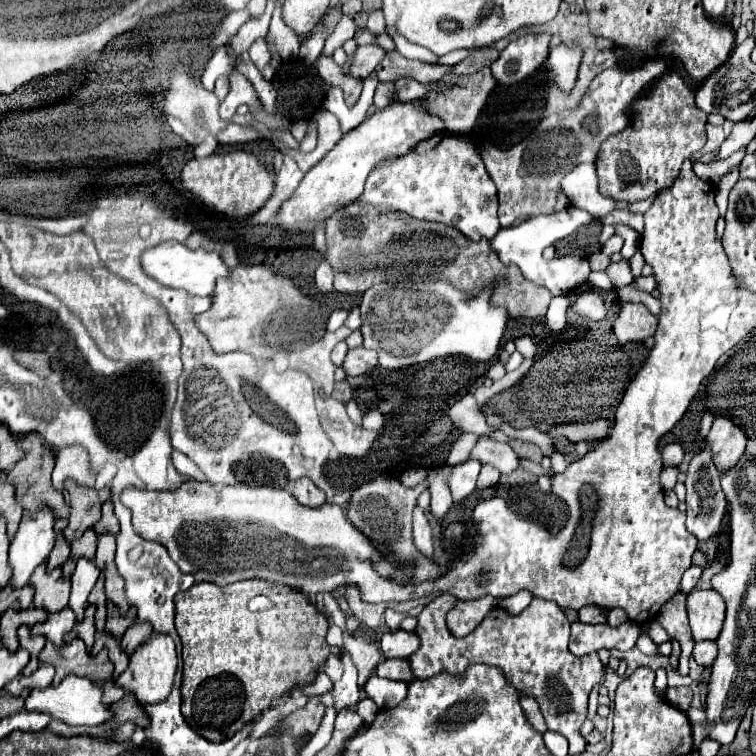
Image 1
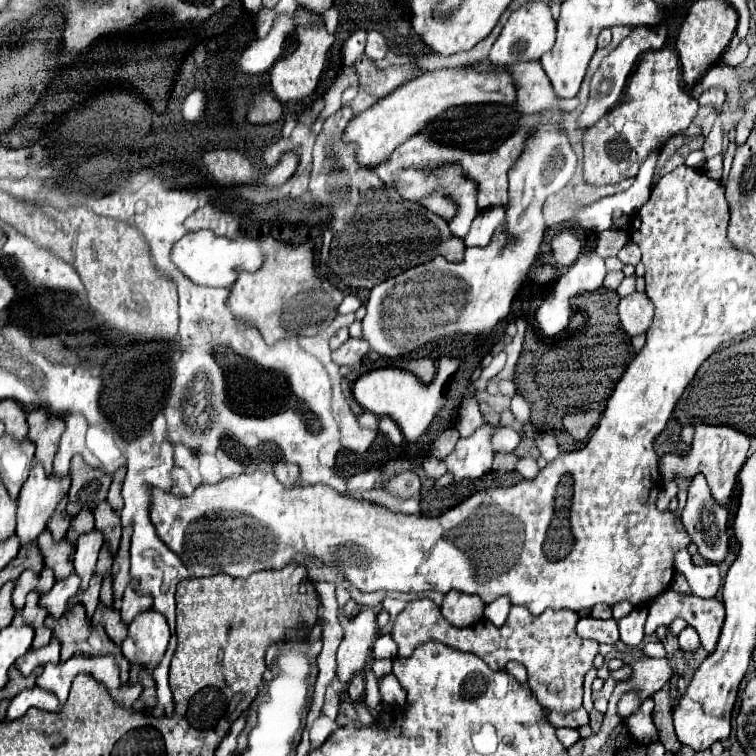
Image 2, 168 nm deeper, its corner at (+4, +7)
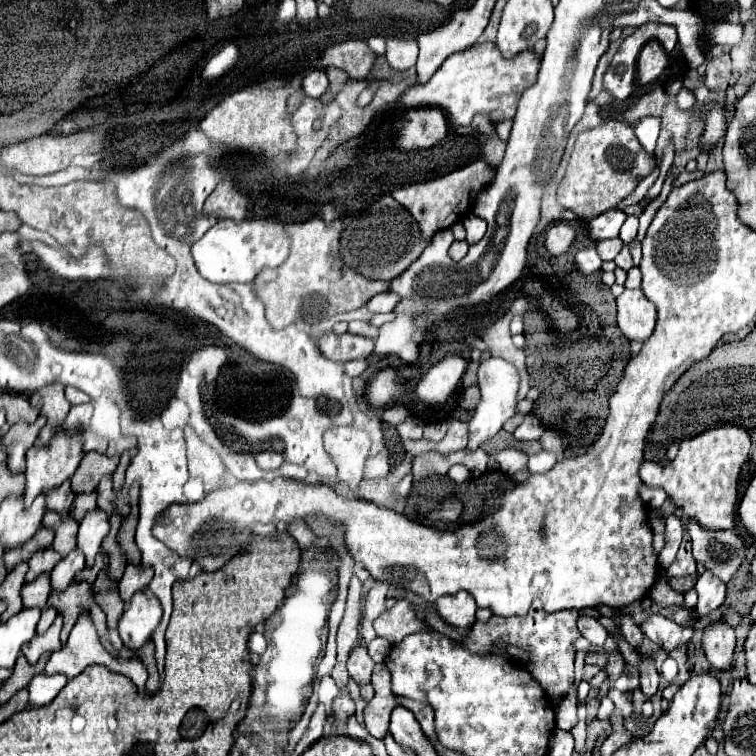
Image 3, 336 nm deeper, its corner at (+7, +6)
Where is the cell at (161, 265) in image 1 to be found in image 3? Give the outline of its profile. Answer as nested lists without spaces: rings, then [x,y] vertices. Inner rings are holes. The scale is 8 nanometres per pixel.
[[[219,219],[199,241],[191,245],[191,257],[207,281],[213,283],[251,283],[263,267],[277,267],[289,253],[289,239],[283,233],[283,223],[273,219],[245,219],[235,223]]]

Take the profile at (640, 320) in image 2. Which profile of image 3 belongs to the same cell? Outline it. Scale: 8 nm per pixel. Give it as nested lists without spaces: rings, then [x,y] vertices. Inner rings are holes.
[[[625,289],[617,297],[617,325],[627,339],[645,341],[655,329],[655,305],[641,289]]]

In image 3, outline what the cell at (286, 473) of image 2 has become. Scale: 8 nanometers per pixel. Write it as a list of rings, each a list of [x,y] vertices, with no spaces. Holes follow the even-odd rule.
[[[263,451],[263,453],[257,453],[255,455],[255,461],[261,469],[267,469],[267,471],[275,471],[281,467],[283,463],[283,455],[281,453],[275,453],[275,451]]]

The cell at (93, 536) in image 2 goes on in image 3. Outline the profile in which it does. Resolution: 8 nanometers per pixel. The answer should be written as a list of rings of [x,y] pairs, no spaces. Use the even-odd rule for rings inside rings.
[[[97,509],[87,513],[85,519],[79,523],[77,547],[85,553],[85,565],[87,567],[93,565],[93,559],[99,553],[107,531],[109,531],[109,517]]]

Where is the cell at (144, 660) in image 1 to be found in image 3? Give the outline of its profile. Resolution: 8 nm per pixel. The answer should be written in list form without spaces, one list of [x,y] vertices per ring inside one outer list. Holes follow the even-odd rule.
[[[147,591],[137,593],[119,619],[119,637],[123,645],[129,649],[139,649],[143,643],[147,643],[153,637],[161,615],[161,603],[155,595]]]

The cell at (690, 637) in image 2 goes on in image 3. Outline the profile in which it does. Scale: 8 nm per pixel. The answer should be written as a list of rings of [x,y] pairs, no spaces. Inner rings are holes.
[[[653,615],[653,617],[645,619],[641,623],[641,629],[651,641],[663,645],[665,651],[671,651],[671,649],[691,641],[691,635],[693,635],[693,627],[677,625],[675,621],[661,617],[661,615]]]

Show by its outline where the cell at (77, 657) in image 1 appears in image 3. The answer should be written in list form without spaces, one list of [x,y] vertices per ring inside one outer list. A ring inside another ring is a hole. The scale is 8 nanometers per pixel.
[[[87,583],[81,585],[69,585],[61,593],[51,593],[49,595],[49,607],[55,607],[57,613],[63,617],[63,631],[61,631],[61,641],[67,639],[69,631],[77,623],[77,617],[85,611],[91,615],[95,627],[107,637],[107,625],[105,625],[105,613],[93,599],[93,591]]]

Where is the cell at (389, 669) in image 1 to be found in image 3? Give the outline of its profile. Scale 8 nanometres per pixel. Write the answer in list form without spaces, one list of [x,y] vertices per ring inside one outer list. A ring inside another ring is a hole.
[[[383,663],[375,665],[371,683],[375,689],[375,697],[365,707],[365,727],[373,737],[383,739],[387,733],[389,713],[393,711],[395,705],[399,705],[399,701],[393,697],[389,669],[385,669]]]

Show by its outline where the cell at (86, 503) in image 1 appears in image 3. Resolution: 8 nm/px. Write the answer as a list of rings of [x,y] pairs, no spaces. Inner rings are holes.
[[[85,453],[81,459],[75,475],[71,477],[71,489],[75,495],[81,493],[93,493],[99,485],[99,481],[105,475],[113,475],[117,469],[119,457],[107,457],[99,453]]]

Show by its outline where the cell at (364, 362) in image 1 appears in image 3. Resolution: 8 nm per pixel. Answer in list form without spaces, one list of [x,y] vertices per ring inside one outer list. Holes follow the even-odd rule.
[[[329,333],[319,343],[319,349],[327,359],[341,361],[341,363],[365,359],[373,351],[373,347],[375,347],[373,339],[351,335],[351,333],[343,333],[343,335]]]

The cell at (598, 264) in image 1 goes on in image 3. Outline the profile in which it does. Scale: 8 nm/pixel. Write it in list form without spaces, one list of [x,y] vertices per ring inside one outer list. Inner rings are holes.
[[[613,237],[613,239],[603,239],[603,241],[597,241],[597,253],[603,261],[609,261],[609,259],[615,259],[615,255],[621,251],[623,247],[623,241],[619,237]]]

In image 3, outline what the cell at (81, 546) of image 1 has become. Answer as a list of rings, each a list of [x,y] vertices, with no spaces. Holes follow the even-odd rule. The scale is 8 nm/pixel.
[[[91,493],[91,495],[77,495],[75,497],[75,501],[73,501],[73,507],[71,507],[71,517],[75,519],[75,521],[81,521],[83,517],[85,517],[85,513],[89,513],[89,511],[93,511],[93,509],[97,509],[97,503],[95,503],[95,493]]]

